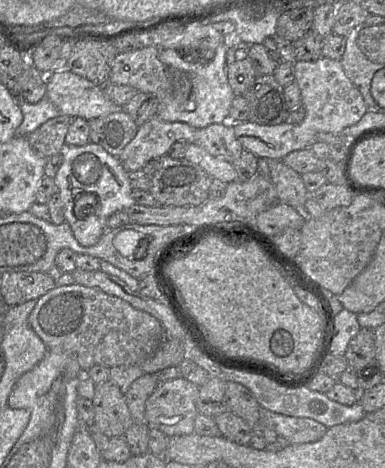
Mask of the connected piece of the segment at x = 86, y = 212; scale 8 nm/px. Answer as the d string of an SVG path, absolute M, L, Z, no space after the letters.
M89 142L84 146L66 146L63 162L54 180L64 204L65 222L70 225L74 237L82 246L95 245L106 231L109 216L136 203L132 197L133 188L127 172L118 157L112 156L98 144Z

